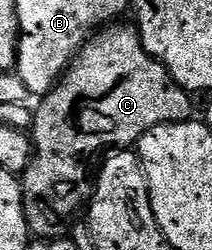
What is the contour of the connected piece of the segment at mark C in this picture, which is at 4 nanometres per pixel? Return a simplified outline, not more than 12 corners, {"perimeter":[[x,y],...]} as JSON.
{"perimeter":[[109,24],[35,106],[25,215],[72,223],[106,155],[194,117]]}

